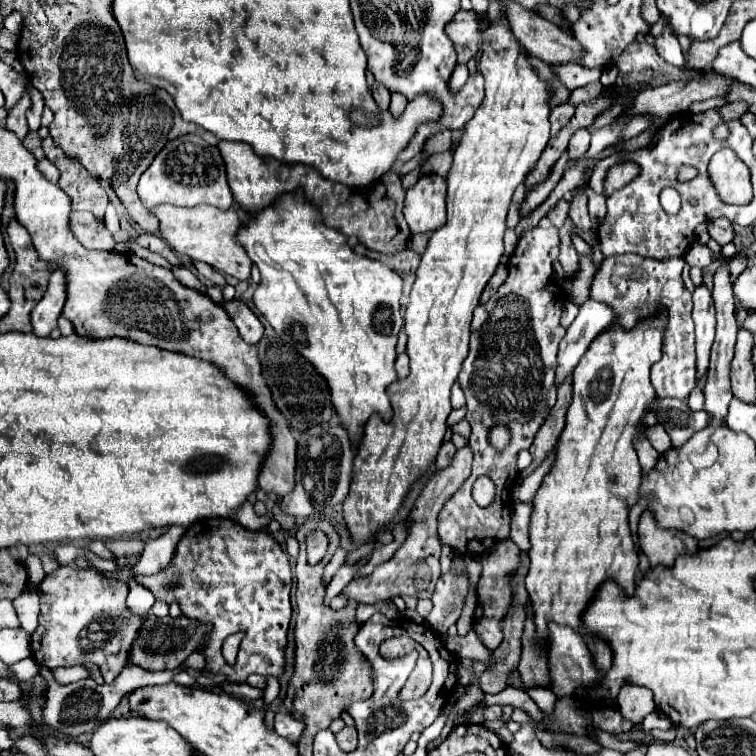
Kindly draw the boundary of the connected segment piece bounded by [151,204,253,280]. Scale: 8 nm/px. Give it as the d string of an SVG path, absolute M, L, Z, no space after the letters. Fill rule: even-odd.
M161 204L151 210L151 214L159 220L159 236L177 252L191 260L201 260L213 266L215 270L235 276L237 280L247 280L251 274L251 258L245 248L233 240L241 220L233 208L217 210L215 206L195 206L195 208L177 208L171 204Z

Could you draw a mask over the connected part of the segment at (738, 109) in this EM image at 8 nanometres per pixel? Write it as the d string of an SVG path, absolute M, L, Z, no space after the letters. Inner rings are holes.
M733 102L733 104L725 104L725 106L719 108L719 114L721 114L723 122L735 120L735 118L739 118L745 112L747 112L747 104L743 104L743 102Z

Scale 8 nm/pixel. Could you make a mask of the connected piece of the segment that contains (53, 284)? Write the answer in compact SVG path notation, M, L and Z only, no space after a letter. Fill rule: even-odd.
M53 270L43 300L31 312L33 334L37 334L39 338L49 336L51 330L57 328L57 318L61 316L63 304L65 304L65 276L61 274L61 270Z

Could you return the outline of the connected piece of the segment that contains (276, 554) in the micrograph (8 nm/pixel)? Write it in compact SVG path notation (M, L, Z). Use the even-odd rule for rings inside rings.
M223 518L195 522L181 538L169 568L165 568L155 576L143 576L143 586L147 586L157 600L159 598L167 602L179 600L181 610L187 618L213 624L211 638L201 650L207 656L207 670L223 672L229 682L245 682L249 674L279 676L283 672L283 650L287 644L287 628L291 620L291 604L289 604L291 566L289 566L287 554L279 548L273 536L259 530L247 530L241 524L233 520L223 520ZM173 578L177 578L177 586L169 588L169 582ZM241 630L247 630L247 634L241 640L235 666L229 666L221 654L221 646L227 636Z

